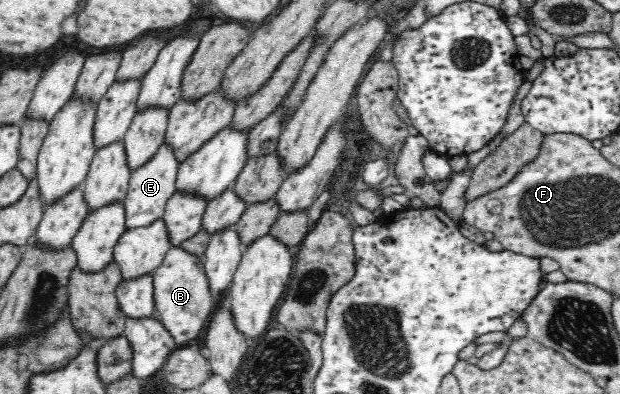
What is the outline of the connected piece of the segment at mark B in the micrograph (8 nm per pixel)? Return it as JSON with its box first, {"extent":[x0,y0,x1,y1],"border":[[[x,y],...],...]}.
{"extent":[153,246,215,347],"border":[[[173,246],[166,254],[163,263],[153,270],[155,315],[173,335],[178,347],[187,346],[189,340],[199,338],[207,326],[215,307],[209,280],[205,273],[203,258],[199,258],[181,248]]]}

